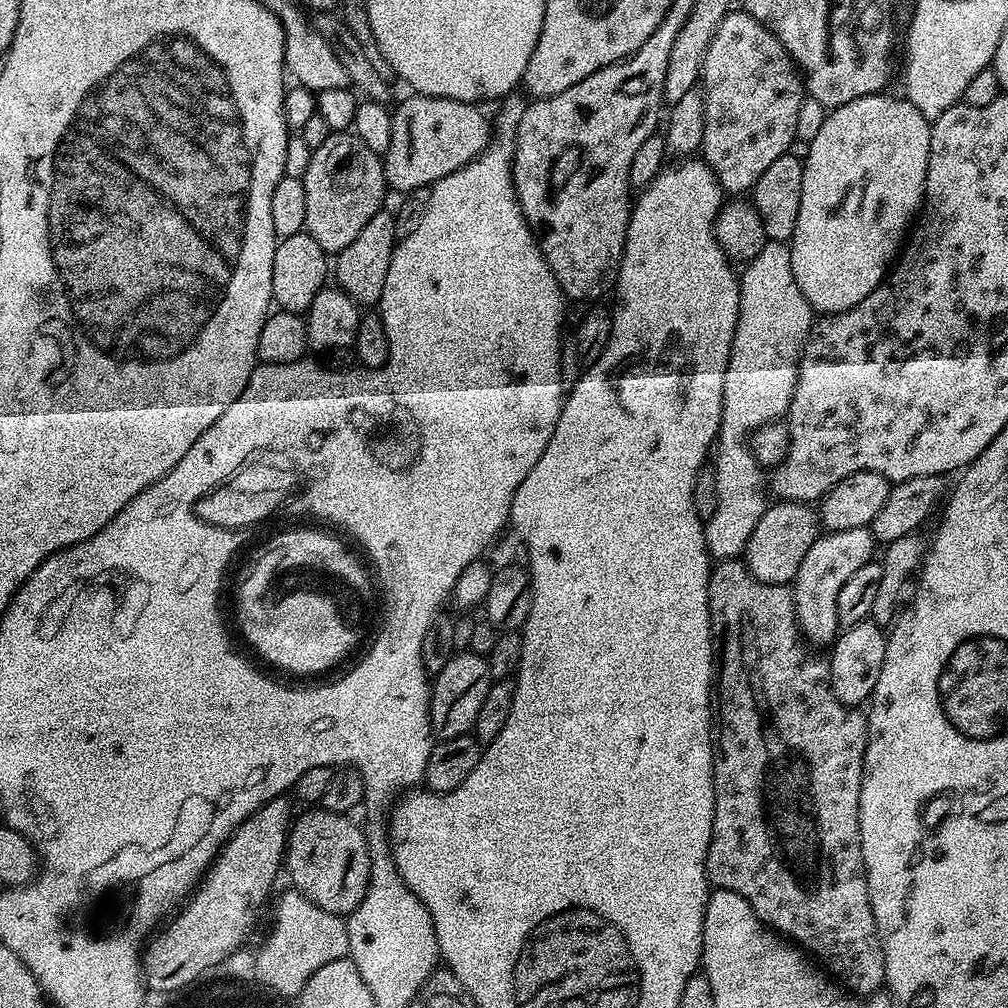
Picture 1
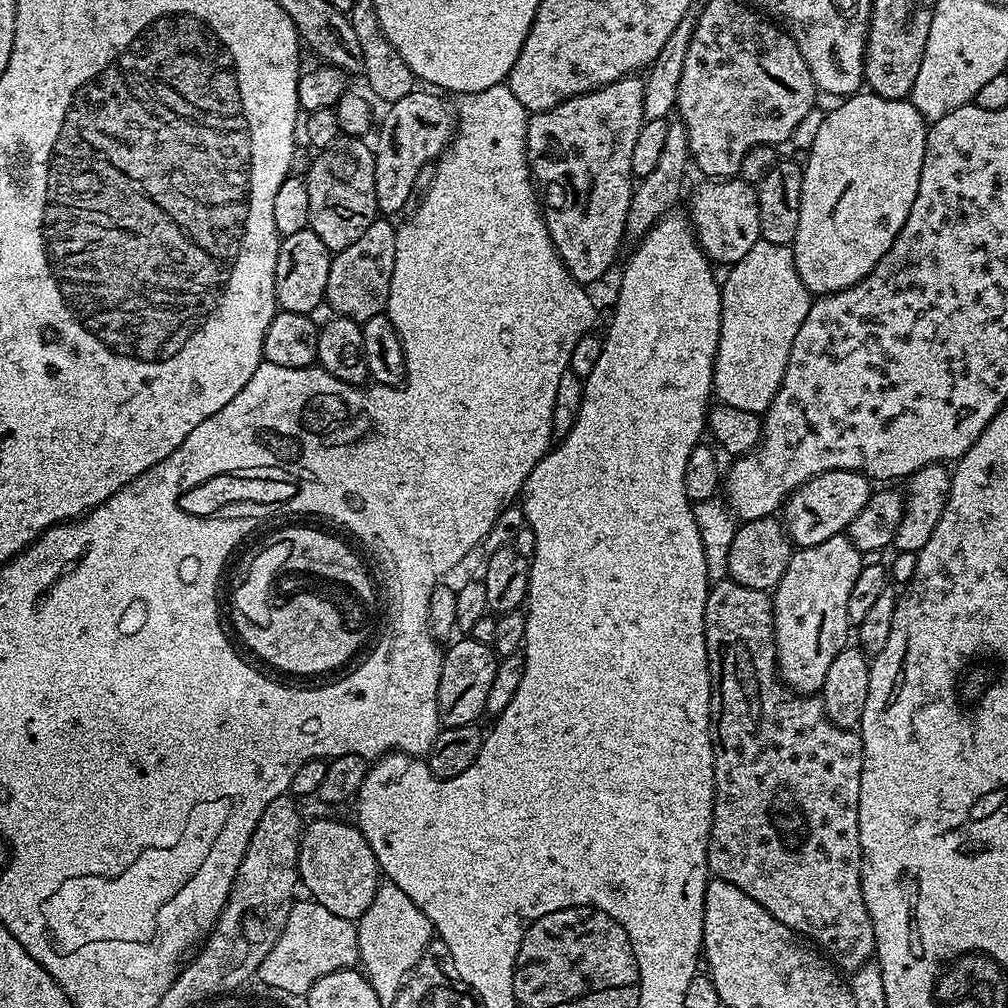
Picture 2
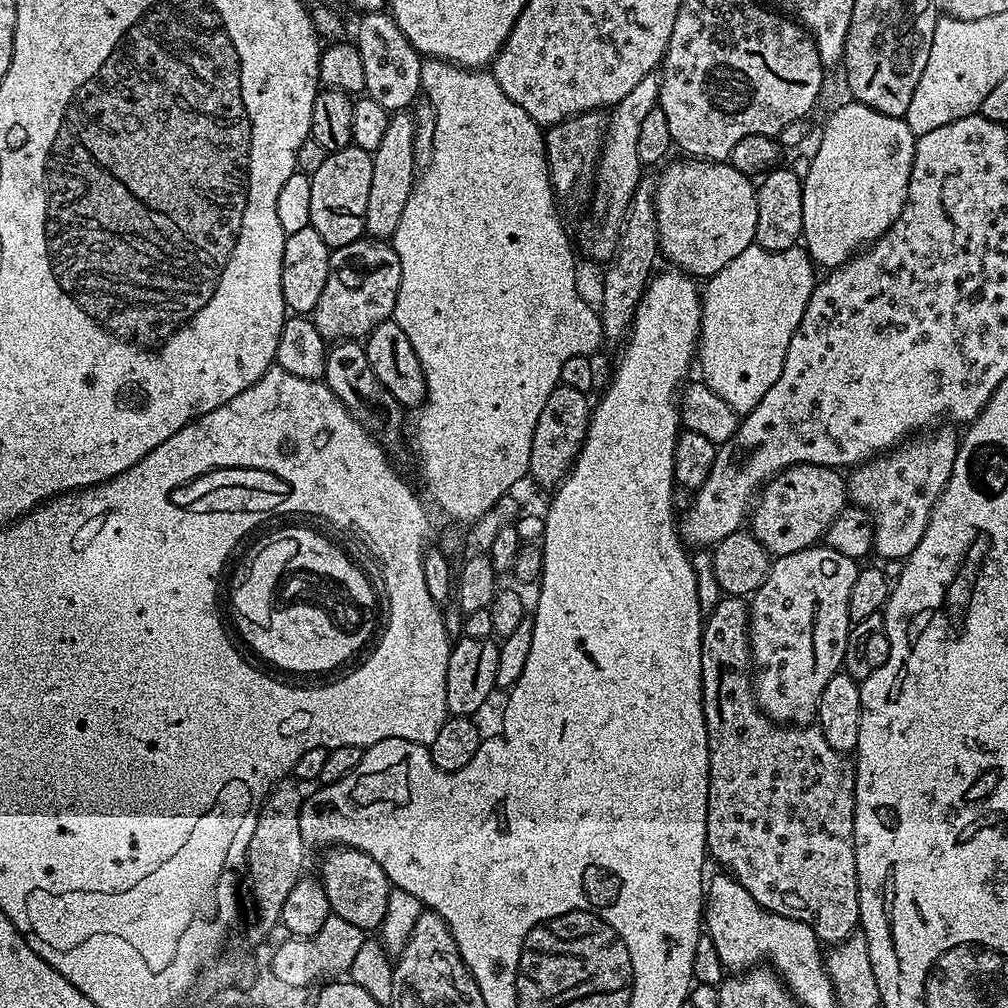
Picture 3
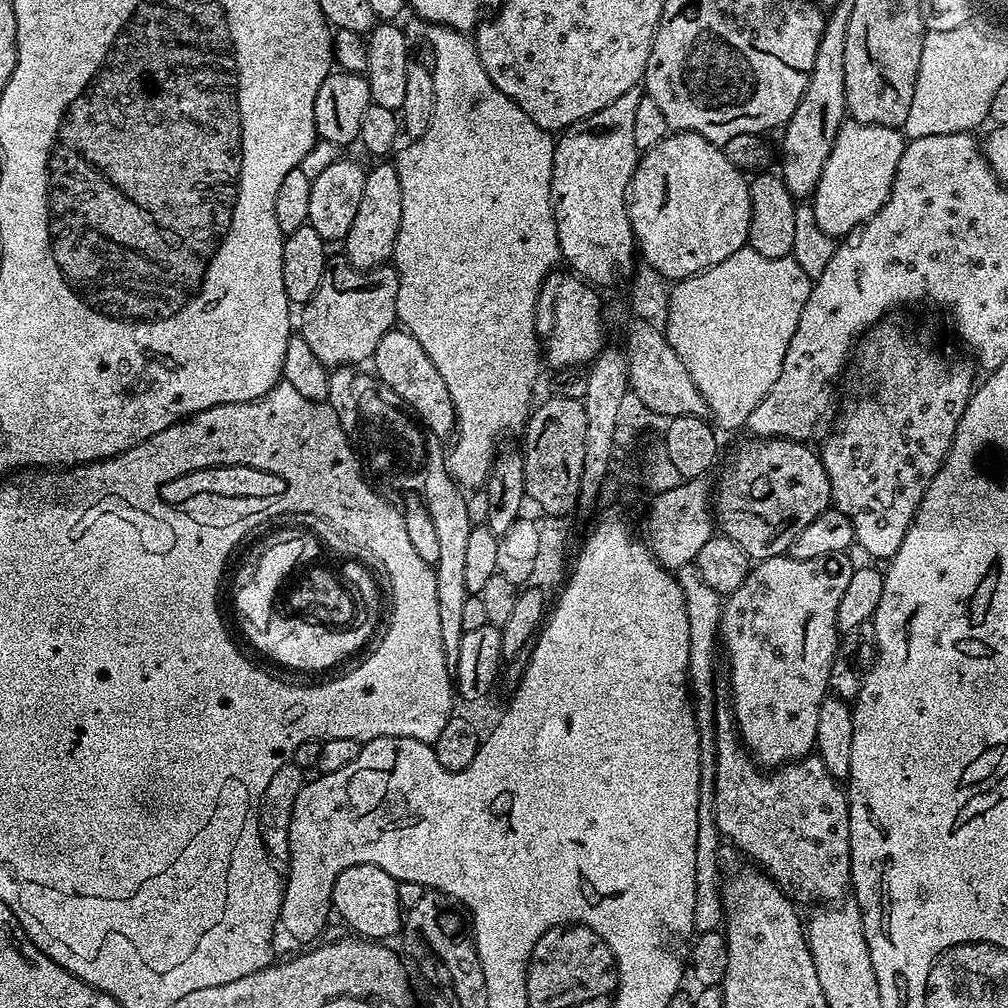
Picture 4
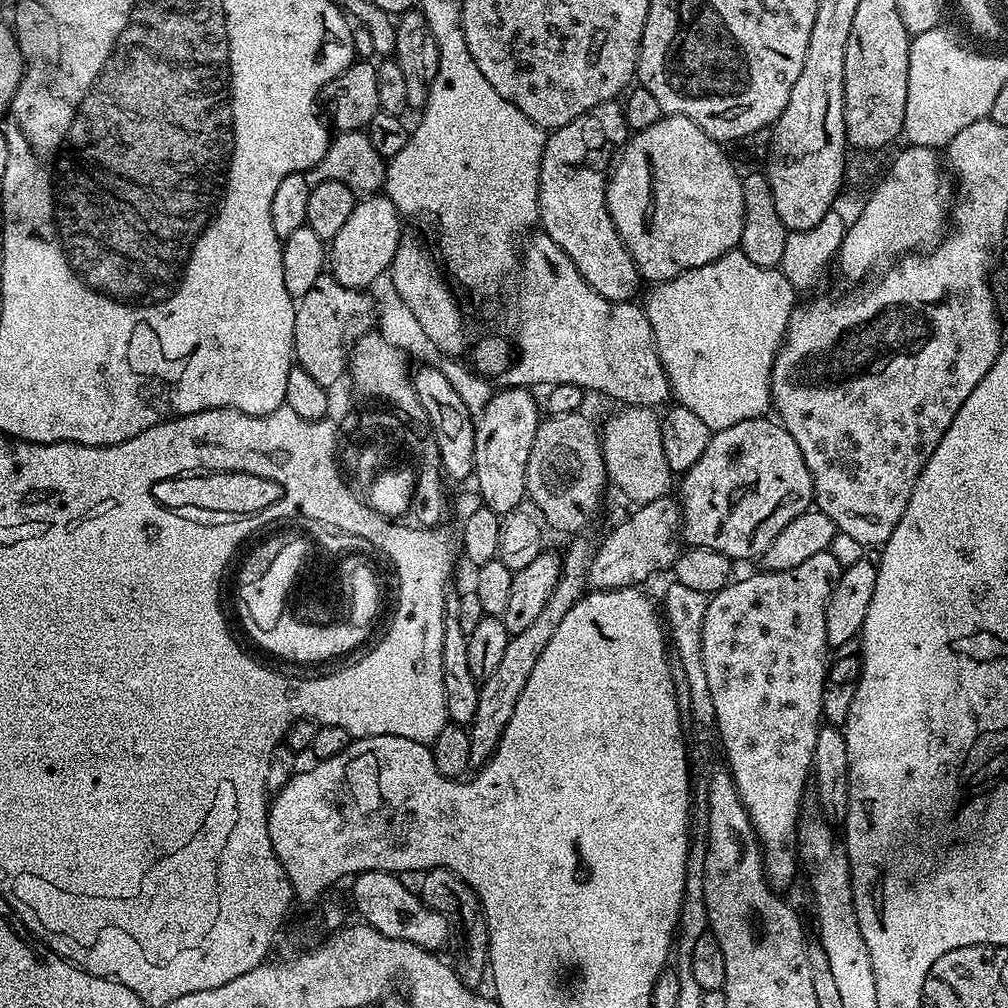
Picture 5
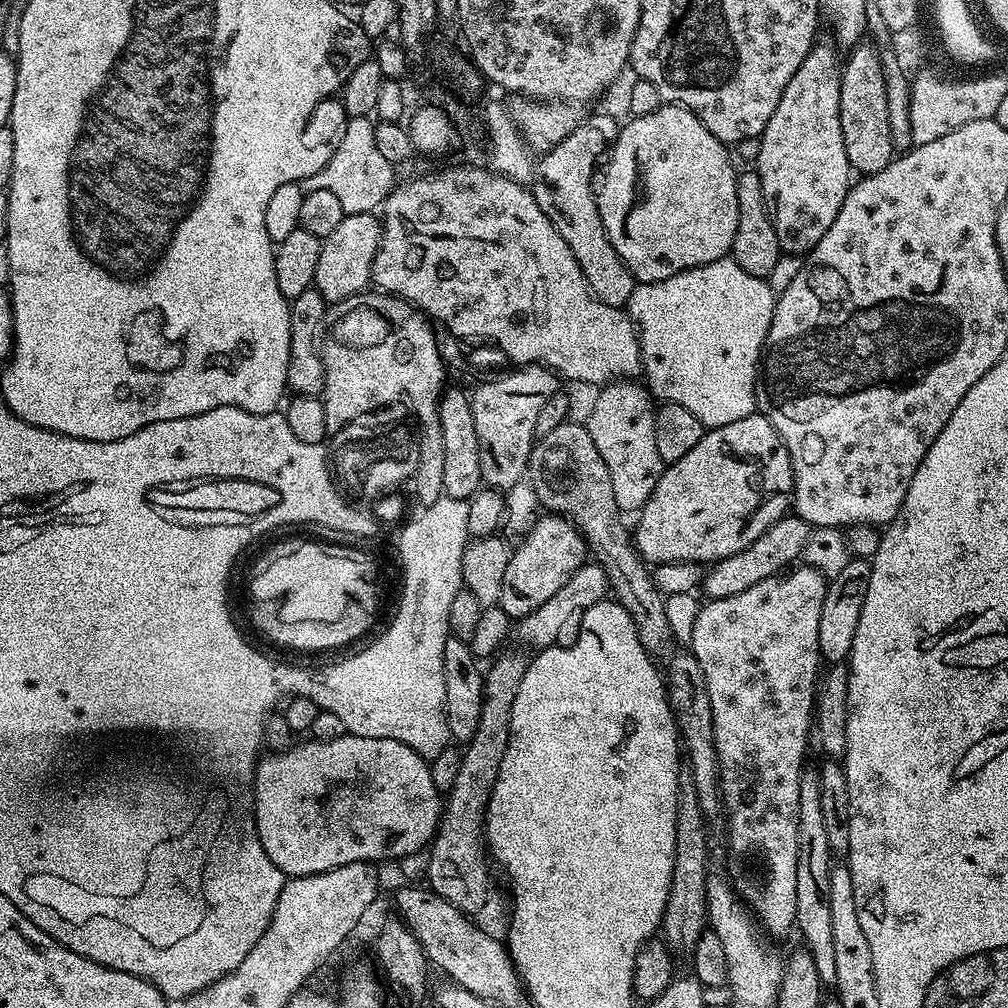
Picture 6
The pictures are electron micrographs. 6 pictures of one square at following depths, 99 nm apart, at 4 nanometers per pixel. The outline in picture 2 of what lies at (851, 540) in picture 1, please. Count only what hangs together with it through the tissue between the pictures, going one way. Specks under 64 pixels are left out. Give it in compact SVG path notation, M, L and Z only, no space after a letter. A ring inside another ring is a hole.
M844 534L826 542L818 542L818 546L793 551L790 566L786 566L786 574L782 574L772 596L772 613L776 623L776 667L781 680L792 691L801 694L819 693L826 682L826 674L830 671L830 662L834 662L841 650L849 647L850 621L846 614L846 602L850 602L850 589L854 582L858 582L858 574L865 563L865 557Z

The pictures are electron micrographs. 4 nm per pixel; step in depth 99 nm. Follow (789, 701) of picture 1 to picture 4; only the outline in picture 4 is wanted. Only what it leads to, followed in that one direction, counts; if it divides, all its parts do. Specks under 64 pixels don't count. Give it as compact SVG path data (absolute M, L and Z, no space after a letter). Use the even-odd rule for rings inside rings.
M720 702L716 705L716 785L714 786L714 810L716 811L716 821L721 837L728 840L744 856L749 856L753 860L755 867L769 876L779 888L788 896L789 900L797 905L812 904L820 906L825 902L840 902L845 899L852 882L852 859L850 858L850 814L848 813L847 791L832 777L826 770L826 766L821 762L820 757L809 754L801 758L785 762L771 770L765 770L761 765L752 759L747 748L744 747L740 733L736 731L736 722L732 718L731 707L727 703Z

